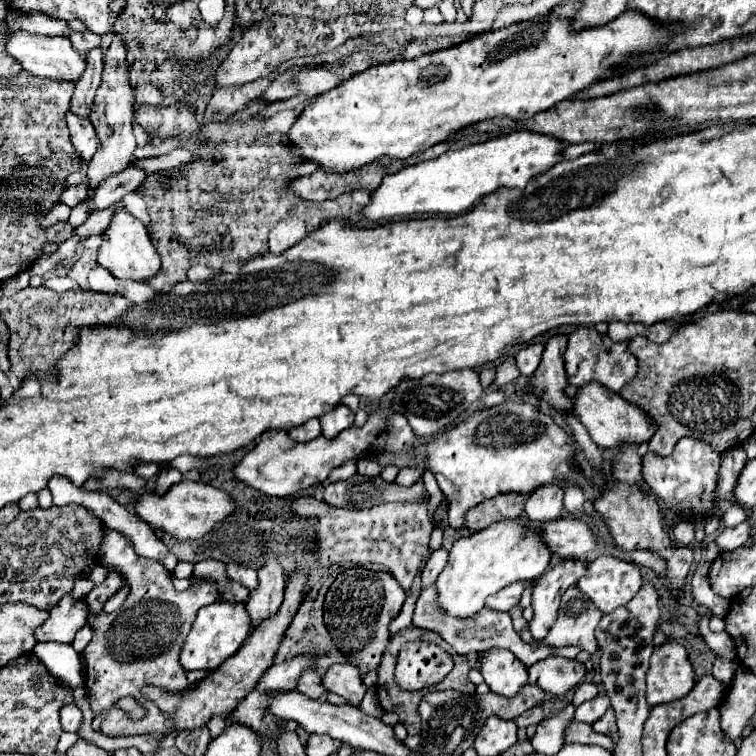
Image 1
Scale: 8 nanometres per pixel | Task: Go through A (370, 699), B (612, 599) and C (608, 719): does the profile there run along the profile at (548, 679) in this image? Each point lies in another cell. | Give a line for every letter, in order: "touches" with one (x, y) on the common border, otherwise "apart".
A: apart
B: apart
C: apart

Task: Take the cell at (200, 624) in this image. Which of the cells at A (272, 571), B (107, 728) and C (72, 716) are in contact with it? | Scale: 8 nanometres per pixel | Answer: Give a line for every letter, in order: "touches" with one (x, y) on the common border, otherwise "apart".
A: touches (248, 615)
B: touches (186, 638)
C: apart

